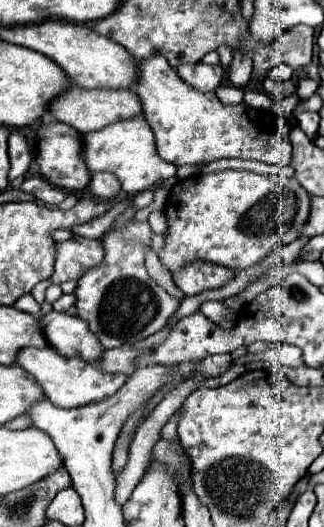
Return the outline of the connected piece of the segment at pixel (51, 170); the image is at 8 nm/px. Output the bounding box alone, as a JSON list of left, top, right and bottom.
[36,122,90,192]

